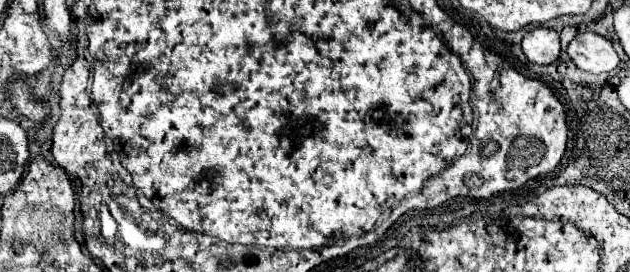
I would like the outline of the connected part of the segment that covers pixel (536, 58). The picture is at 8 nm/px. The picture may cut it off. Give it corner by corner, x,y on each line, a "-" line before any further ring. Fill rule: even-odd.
535,28
525,34
523,52
533,64
551,64
559,58
559,34
551,28

